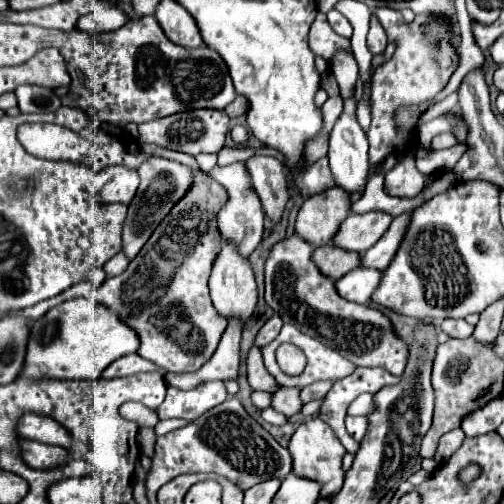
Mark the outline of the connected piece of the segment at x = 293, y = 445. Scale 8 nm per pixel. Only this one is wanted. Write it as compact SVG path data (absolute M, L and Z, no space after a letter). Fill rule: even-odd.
M318 417L300 423L298 433L292 435L290 445L288 445L292 459L294 459L294 473L300 477L308 477L314 481L322 483L322 497L328 497L330 491L340 491L342 481L344 481L344 471L342 471L342 455L346 453L346 449L342 447L342 443L338 441L338 437L334 435L334 431Z

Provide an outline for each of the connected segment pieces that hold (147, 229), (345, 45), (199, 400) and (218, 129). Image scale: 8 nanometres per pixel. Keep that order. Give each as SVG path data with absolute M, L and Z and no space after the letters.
M152 157L140 165L138 175L140 175L140 187L136 191L136 197L128 205L128 217L126 217L122 229L122 251L129 261L136 257L148 241L148 237L152 235L152 231L158 227L158 223L168 215L168 211L188 193L188 187L192 187L194 171L176 161Z
M318 13L312 27L310 27L310 49L314 55L322 57L328 65L338 51L352 53L350 39L336 35L324 13Z
M208 381L200 387L194 387L192 391L180 391L178 387L168 387L166 399L156 409L158 419L188 419L194 421L212 407L226 401L228 393L222 381Z
M214 109L182 111L176 115L168 115L164 119L156 119L156 121L138 125L138 141L142 145L158 145L164 149L174 149L174 151L182 151L182 153L190 153L190 155L218 153L224 147L228 123L230 123L230 119L224 111L214 111Z

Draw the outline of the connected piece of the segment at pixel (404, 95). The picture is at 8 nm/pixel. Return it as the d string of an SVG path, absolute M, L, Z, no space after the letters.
M388 7L376 9L372 13L384 27L388 39L398 41L394 55L386 63L376 67L374 77L372 77L372 89L370 89L372 125L370 125L370 131L366 137L370 141L370 163L376 165L376 163L384 161L390 153L406 151L407 142L414 142L413 132L396 131L394 111L402 105L416 105L426 99L432 99L438 91L442 91L444 85L448 83L450 75L458 67L458 57L456 57L456 47L452 43L446 23L432 19L428 15L420 15L410 25L406 25L402 21L402 13L392 11Z

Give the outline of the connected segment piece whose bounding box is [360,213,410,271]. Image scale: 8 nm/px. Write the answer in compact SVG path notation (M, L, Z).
M410 213L392 219L388 231L378 239L378 243L374 243L374 247L370 247L362 255L362 259L360 259L362 267L372 267L372 269L384 271L390 265L392 257L396 255L396 247L400 247L400 241L402 241L402 237L406 233L408 219L410 219Z

